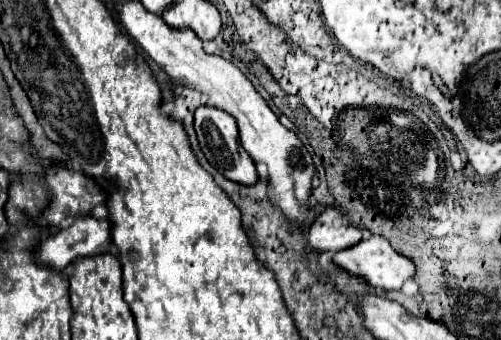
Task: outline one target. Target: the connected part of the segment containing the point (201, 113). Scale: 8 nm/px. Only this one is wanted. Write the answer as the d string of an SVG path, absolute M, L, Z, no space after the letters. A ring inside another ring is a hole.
M201 105L195 111L195 131L197 131L197 139L201 145L201 151L205 153L207 161L225 177L229 177L231 181L243 183L243 185L253 185L257 181L257 171L255 171L255 163L249 157L249 153L245 153L245 149L241 149L239 143L239 131L237 125L233 121L233 117L229 117L229 113L211 107L211 105Z

